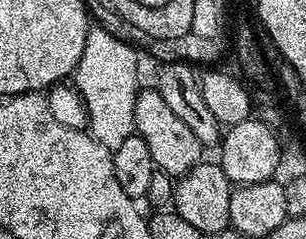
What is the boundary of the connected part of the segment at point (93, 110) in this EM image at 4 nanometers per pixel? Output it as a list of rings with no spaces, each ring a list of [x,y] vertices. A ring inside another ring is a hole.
[[[92,27],[85,38],[85,50],[81,52],[81,62],[77,62],[73,73],[75,88],[83,95],[83,104],[87,107],[87,124],[92,138],[101,142],[101,146],[114,150],[125,142],[125,138],[136,135],[134,108],[141,84],[139,84],[139,56],[132,45],[125,40],[119,40],[113,34],[109,34],[104,28]]]

